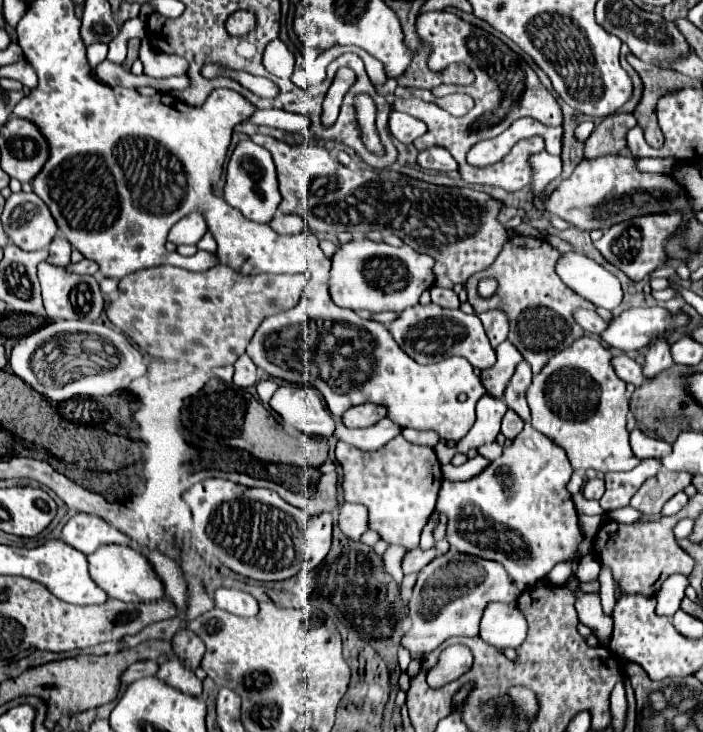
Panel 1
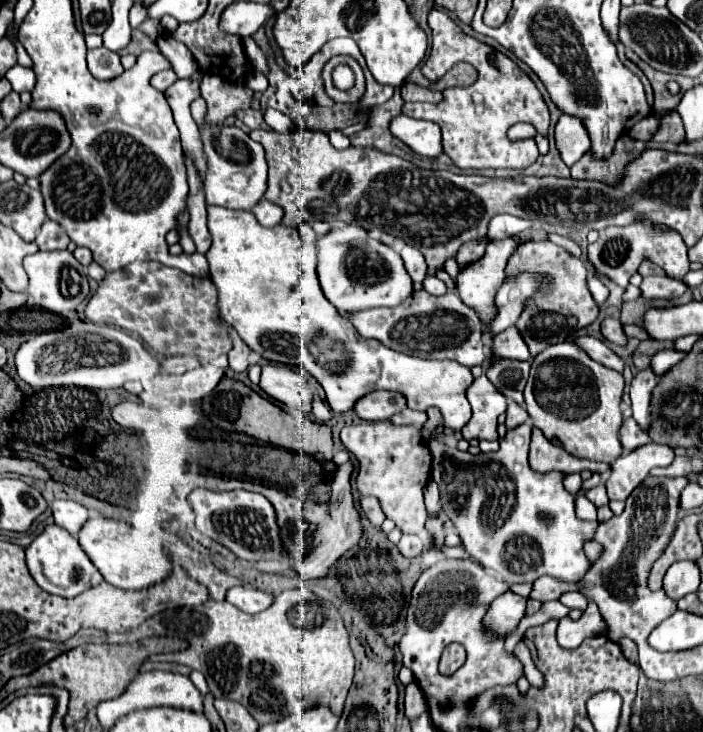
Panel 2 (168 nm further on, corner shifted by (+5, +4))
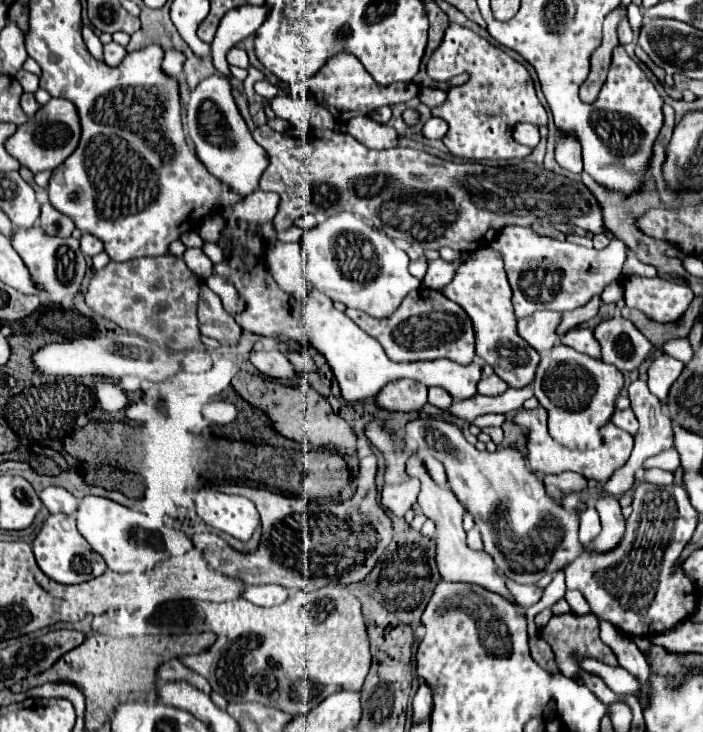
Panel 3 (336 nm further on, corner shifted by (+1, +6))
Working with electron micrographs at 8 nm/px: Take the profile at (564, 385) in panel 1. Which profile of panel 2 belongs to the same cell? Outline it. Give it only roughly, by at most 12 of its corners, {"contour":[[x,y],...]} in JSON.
{"contour":[[573,341],[531,361],[525,409],[579,459],[613,463],[623,375]]}

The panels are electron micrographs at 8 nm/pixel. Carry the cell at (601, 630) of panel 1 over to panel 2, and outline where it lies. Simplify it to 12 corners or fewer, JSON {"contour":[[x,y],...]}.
{"contour":[[531,425],[495,453],[437,439],[433,479],[463,549],[505,583],[579,583],[597,521]]}

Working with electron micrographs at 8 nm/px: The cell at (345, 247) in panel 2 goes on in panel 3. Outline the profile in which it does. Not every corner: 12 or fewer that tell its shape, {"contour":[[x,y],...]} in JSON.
{"contour":[[339,213],[301,237],[333,301],[389,317],[419,281],[387,235]]}

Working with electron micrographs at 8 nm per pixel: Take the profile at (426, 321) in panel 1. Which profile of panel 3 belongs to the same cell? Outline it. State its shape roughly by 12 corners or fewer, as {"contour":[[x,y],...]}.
{"contour":[[431,289],[345,315],[397,363],[475,359],[467,313]]}

